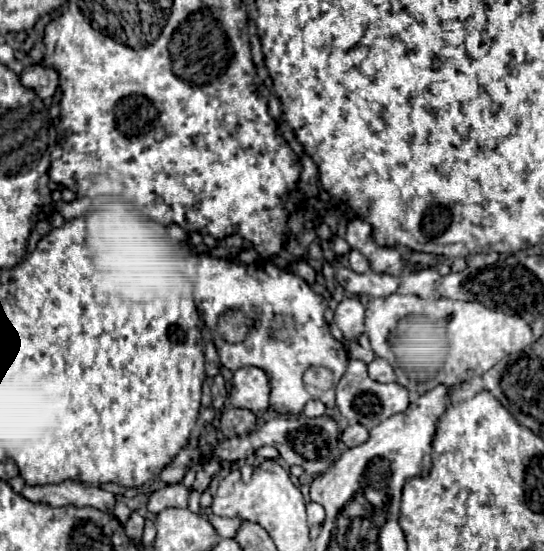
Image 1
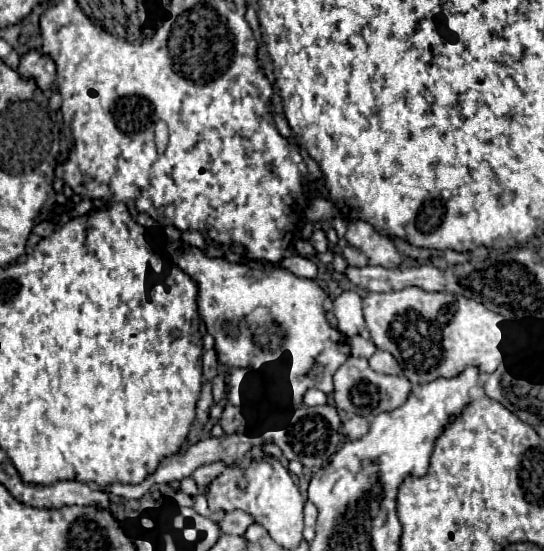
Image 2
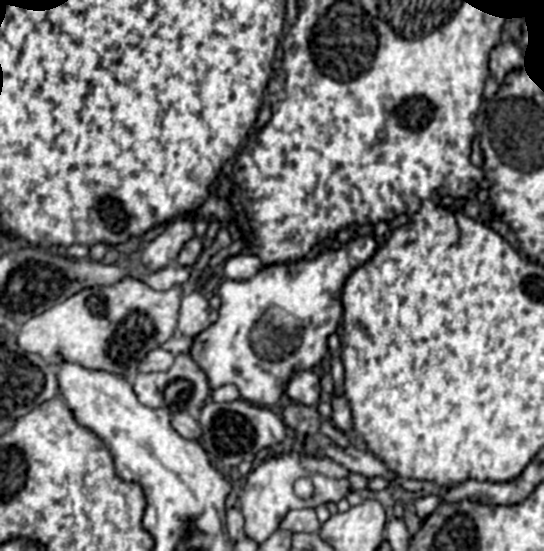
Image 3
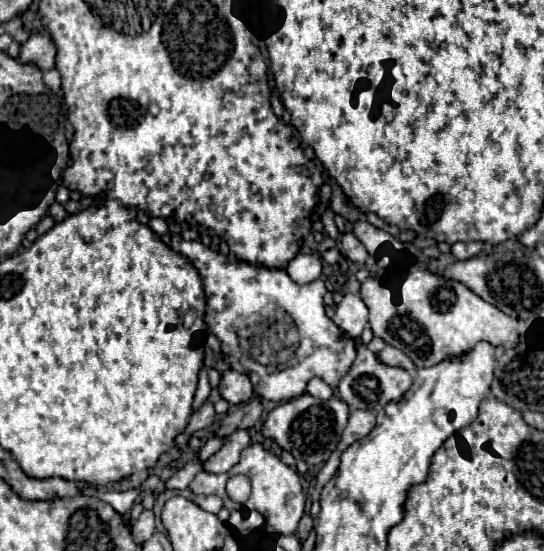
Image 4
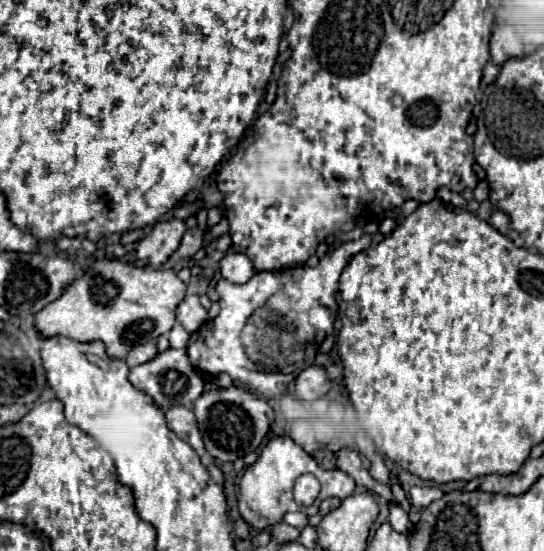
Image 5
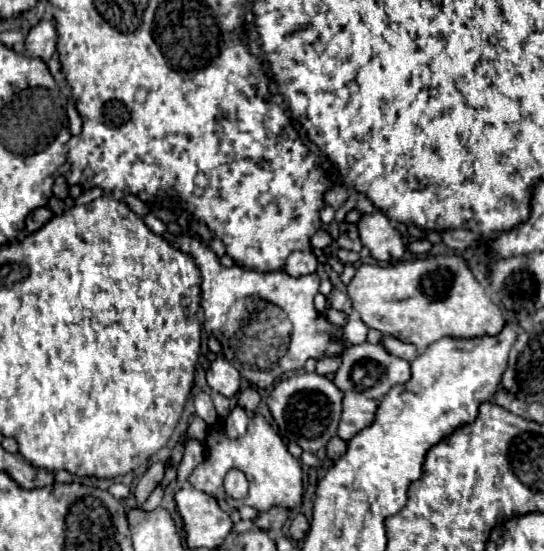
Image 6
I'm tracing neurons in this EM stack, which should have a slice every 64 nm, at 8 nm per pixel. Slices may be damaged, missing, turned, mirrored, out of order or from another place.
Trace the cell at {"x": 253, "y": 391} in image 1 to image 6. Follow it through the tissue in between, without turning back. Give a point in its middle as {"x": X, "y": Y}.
{"x": 223, "y": 377}

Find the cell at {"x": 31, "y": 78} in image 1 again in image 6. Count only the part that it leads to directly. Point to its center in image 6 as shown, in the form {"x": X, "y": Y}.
{"x": 41, "y": 43}

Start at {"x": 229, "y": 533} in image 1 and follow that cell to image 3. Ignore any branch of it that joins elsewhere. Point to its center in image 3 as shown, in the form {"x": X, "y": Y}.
{"x": 305, "y": 520}

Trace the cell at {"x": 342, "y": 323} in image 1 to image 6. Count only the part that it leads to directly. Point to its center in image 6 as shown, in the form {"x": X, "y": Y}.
{"x": 339, "y": 301}

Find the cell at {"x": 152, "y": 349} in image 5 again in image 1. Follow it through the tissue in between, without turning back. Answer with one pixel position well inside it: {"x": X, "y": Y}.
{"x": 379, "y": 370}

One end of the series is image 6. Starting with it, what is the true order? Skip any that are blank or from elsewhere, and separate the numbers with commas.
6, 5, 4, 3, 2, 1

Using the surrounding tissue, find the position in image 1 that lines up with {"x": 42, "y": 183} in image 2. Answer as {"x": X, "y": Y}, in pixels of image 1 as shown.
{"x": 39, "y": 182}

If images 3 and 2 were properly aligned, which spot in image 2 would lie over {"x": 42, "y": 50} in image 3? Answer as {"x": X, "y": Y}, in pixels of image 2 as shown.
{"x": 501, "y": 50}

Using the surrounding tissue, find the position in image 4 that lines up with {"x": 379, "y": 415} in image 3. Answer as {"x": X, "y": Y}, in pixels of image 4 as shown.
{"x": 164, "y": 415}

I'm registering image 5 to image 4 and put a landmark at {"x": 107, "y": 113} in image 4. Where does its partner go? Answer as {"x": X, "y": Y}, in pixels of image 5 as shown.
{"x": 436, "y": 113}

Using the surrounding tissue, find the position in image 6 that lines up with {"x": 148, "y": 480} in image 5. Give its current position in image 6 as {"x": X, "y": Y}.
{"x": 392, "y": 473}

